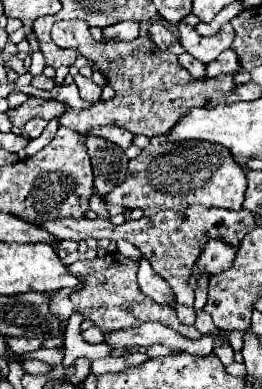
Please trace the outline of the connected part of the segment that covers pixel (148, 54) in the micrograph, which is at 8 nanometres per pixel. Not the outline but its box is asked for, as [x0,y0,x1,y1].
[52,19,234,137]

